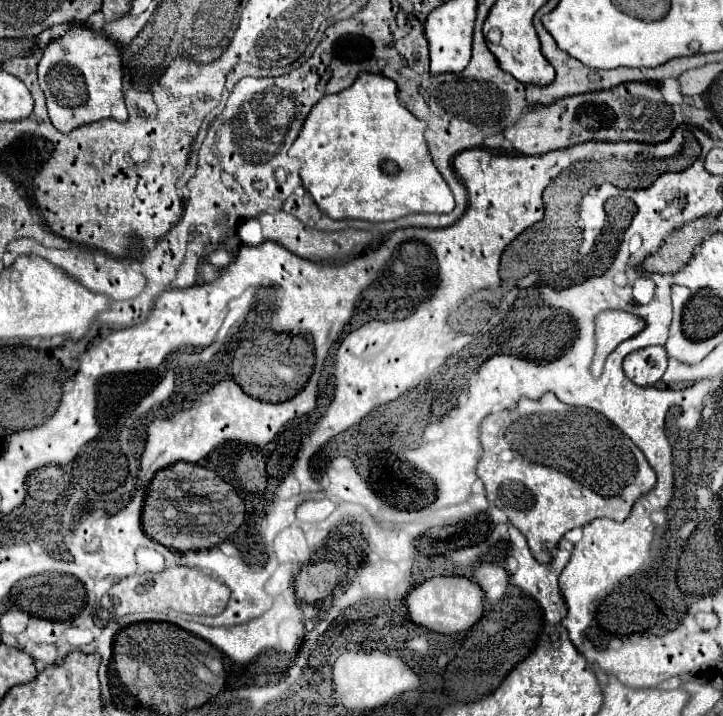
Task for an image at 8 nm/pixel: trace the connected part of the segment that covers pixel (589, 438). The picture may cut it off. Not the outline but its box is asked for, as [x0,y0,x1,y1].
[478,408,656,564]

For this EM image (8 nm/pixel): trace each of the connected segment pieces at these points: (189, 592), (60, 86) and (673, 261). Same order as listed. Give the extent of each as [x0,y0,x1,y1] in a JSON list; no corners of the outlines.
[[108,566,230,618],[38,22,126,132],[642,218,706,272]]

